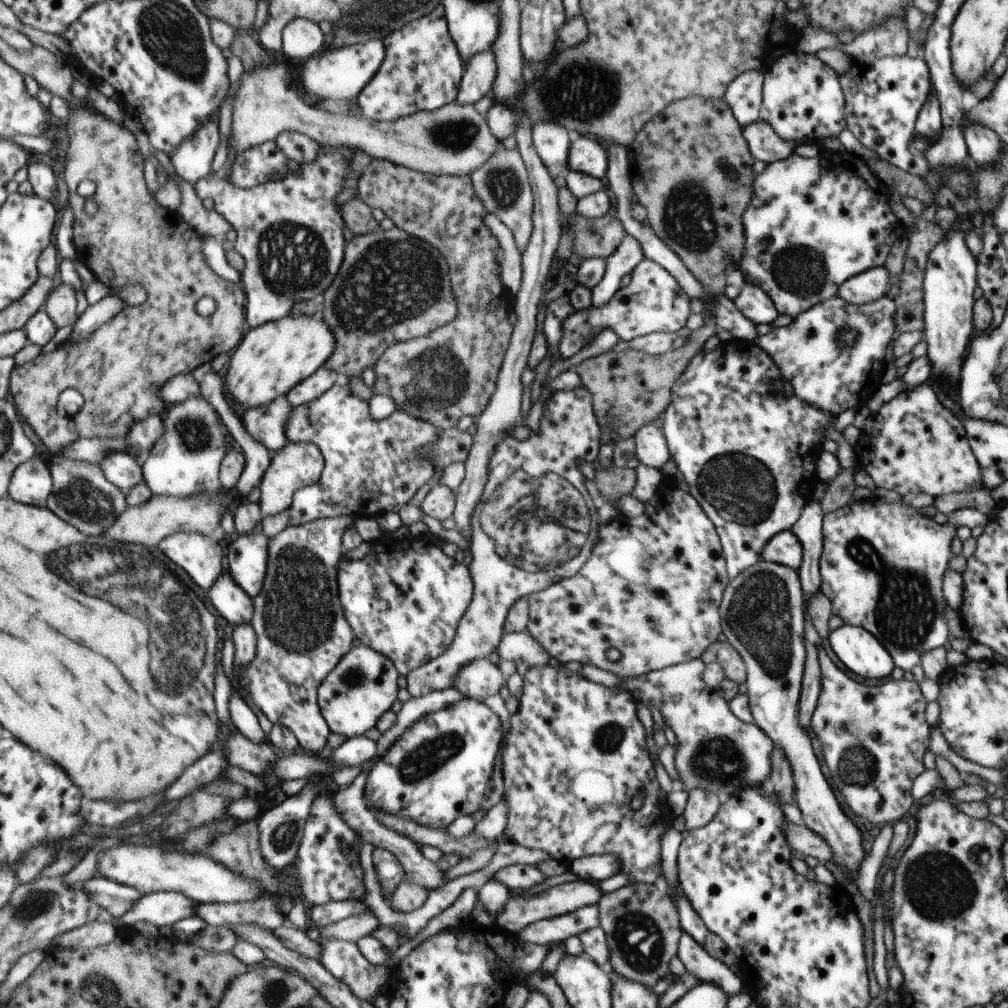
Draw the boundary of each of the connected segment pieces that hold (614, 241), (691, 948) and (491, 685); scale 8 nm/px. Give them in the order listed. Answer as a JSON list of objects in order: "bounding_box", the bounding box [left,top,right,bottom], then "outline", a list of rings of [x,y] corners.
[{"bounding_box":[571,212,626,260],"outline":[[[574,212],[572,228],[571,252],[581,257],[581,260],[591,257],[606,259],[613,255],[626,234],[618,219],[614,219],[608,213],[600,218],[584,219]]]},{"bounding_box":[676,933,743,995],"outline":[[[683,933],[676,955],[685,967],[687,974],[693,975],[698,982],[718,985],[727,995],[743,992],[742,982],[727,965],[710,957],[691,935]]]},{"bounding_box":[451,658,503,699],"outline":[[[487,658],[470,660],[451,679],[451,687],[467,699],[486,699],[503,685],[501,672]]]}]

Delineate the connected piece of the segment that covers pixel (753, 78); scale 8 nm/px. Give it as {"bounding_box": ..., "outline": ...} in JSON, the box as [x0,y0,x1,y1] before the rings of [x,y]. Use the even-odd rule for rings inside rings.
{"bounding_box":[722,69,763,127],"outline":[[[751,69],[737,76],[726,88],[722,100],[741,127],[755,123],[761,117],[763,82],[763,73]]]}

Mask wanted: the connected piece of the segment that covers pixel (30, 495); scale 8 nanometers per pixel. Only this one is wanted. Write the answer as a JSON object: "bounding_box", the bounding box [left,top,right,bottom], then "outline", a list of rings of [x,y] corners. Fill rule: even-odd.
{"bounding_box":[11,456,54,506],"outline":[[[38,456],[15,471],[11,483],[11,496],[25,504],[48,506],[50,496],[54,492],[52,470]]]}

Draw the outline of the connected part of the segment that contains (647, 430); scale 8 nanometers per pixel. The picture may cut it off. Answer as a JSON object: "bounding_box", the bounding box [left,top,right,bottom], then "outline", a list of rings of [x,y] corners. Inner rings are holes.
{"bounding_box":[633,421,670,470],"outline":[[[653,421],[637,429],[633,438],[635,456],[641,465],[659,470],[669,460],[670,451],[665,434]]]}

